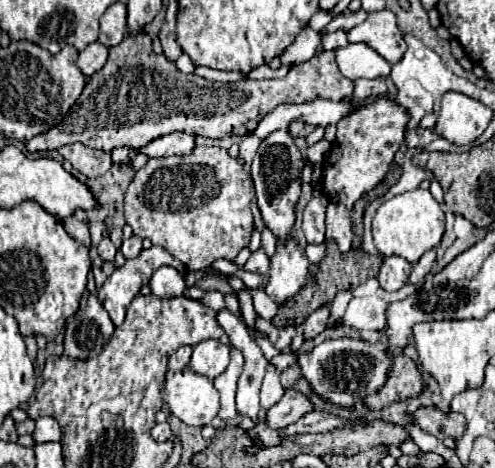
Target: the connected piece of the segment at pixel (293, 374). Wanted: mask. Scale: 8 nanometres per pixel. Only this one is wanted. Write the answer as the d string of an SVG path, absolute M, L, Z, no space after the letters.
M295 363L295 365L287 367L287 369L281 373L281 385L283 385L285 389L291 389L293 383L295 383L299 377L301 377L301 375L299 375L299 367L297 367L297 363Z

